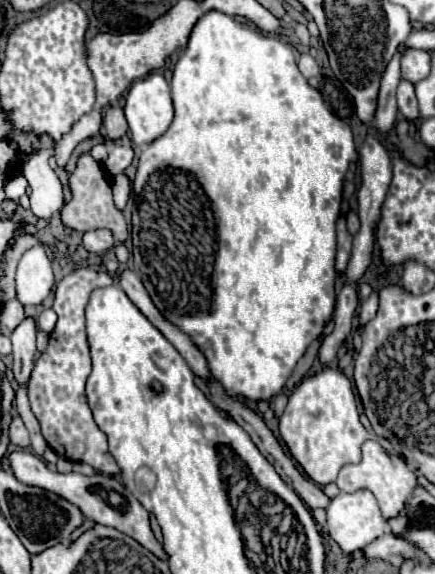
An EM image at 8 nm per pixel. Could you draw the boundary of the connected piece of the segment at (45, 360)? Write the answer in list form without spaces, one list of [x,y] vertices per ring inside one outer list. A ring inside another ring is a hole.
[[[79,267],[61,279],[61,283],[55,289],[53,303],[53,309],[59,319],[49,337],[49,345],[35,361],[27,383],[31,409],[41,423],[41,433],[47,445],[57,455],[75,463],[87,463],[103,475],[119,475],[119,467],[107,449],[107,435],[97,427],[85,397],[85,381],[91,373],[91,357],[85,335],[85,305],[93,289],[111,283],[113,281],[107,273],[89,267]]]

